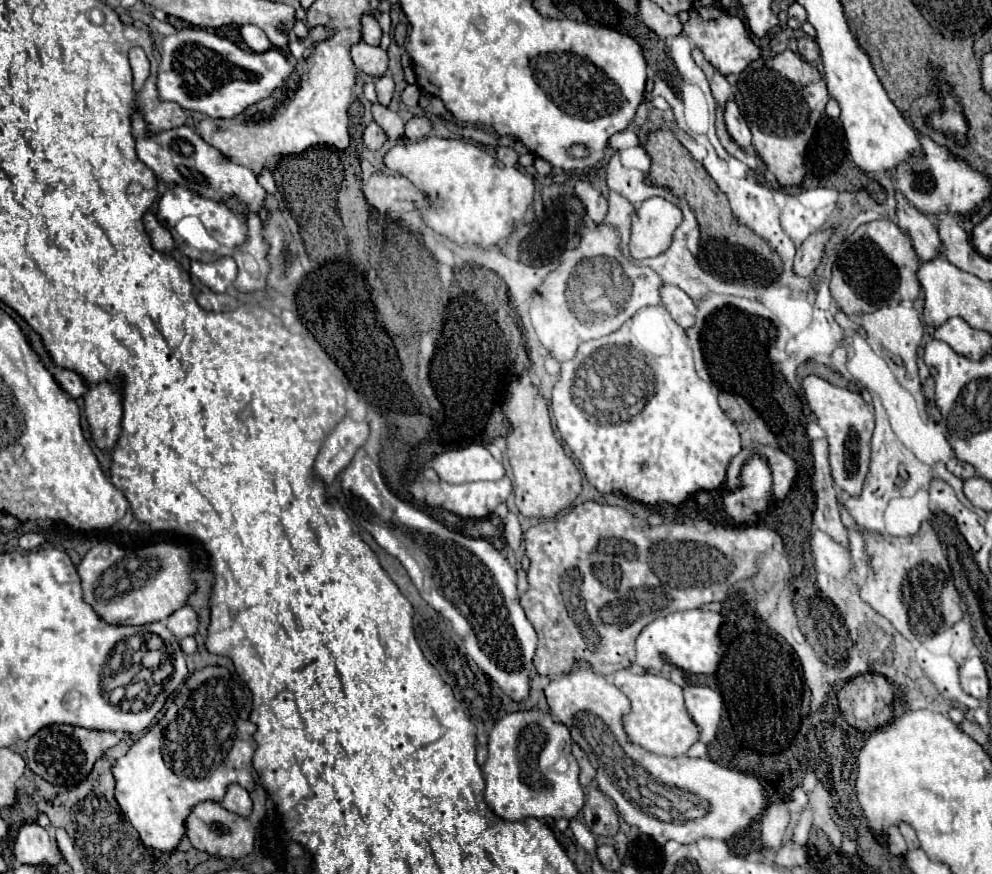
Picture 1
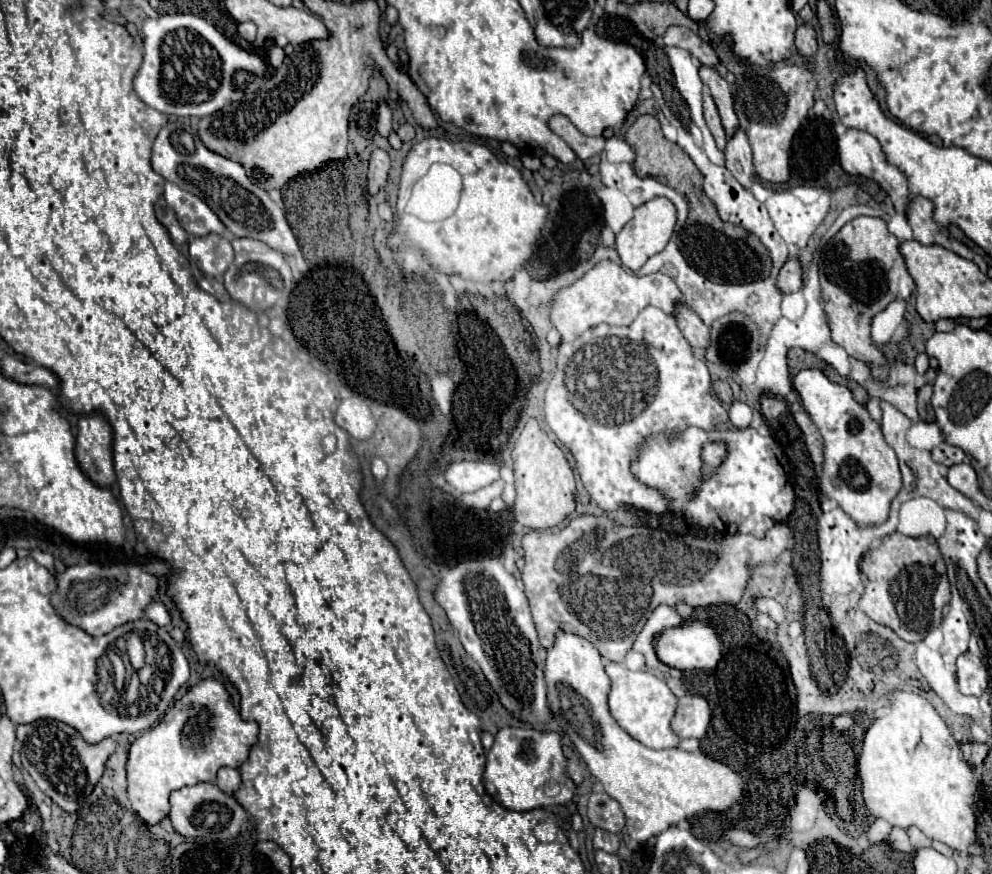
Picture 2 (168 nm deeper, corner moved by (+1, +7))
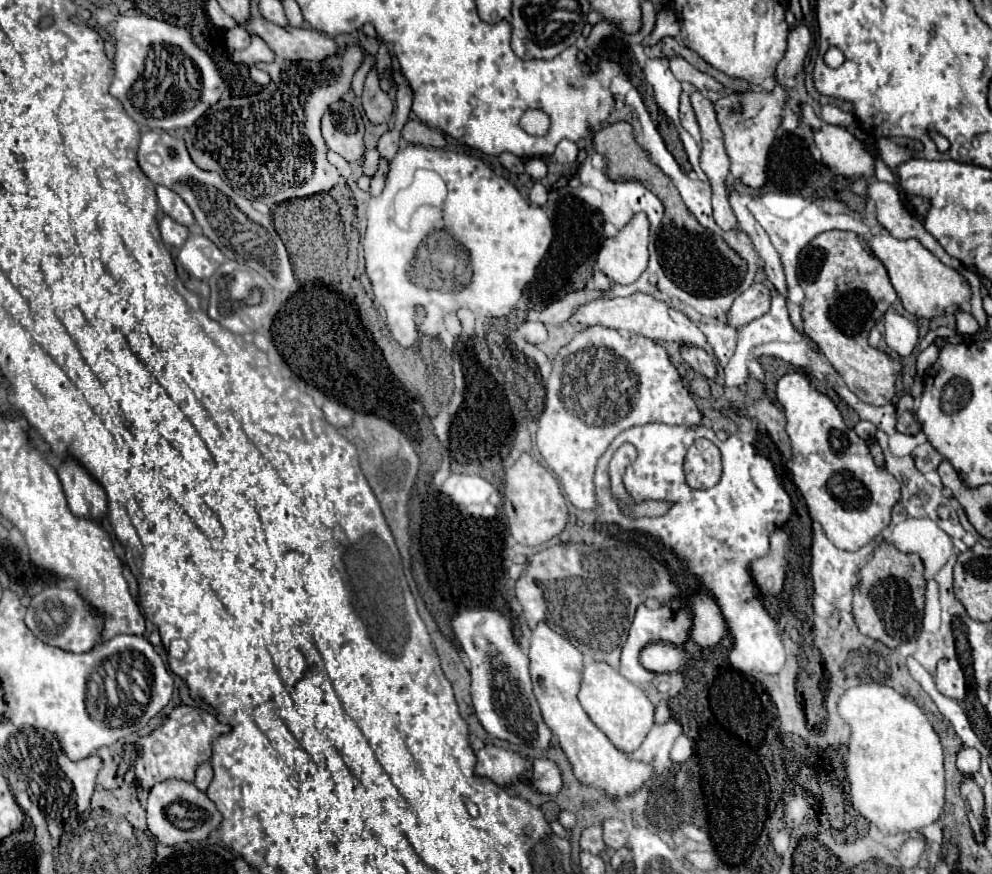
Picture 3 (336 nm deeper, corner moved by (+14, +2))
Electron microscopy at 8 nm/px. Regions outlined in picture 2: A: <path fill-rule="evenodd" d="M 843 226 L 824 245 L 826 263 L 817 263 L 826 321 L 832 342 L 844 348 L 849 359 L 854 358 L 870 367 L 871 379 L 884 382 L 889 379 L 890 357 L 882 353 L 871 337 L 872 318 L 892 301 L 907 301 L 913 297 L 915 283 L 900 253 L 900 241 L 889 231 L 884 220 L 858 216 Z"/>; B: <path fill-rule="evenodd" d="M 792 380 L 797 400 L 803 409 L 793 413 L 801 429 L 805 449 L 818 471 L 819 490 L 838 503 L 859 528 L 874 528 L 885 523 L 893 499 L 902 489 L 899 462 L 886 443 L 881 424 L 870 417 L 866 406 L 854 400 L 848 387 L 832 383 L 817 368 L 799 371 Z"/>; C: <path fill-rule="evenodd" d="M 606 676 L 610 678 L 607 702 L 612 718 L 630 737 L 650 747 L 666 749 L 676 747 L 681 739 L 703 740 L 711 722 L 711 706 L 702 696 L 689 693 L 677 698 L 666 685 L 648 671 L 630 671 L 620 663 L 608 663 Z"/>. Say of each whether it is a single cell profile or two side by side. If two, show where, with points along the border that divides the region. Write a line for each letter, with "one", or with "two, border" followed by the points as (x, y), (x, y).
A: one
B: two, border (802, 409), (822, 439), (822, 464), (819, 471)
C: two, border (679, 698), (671, 717), (670, 729), (681, 738)

